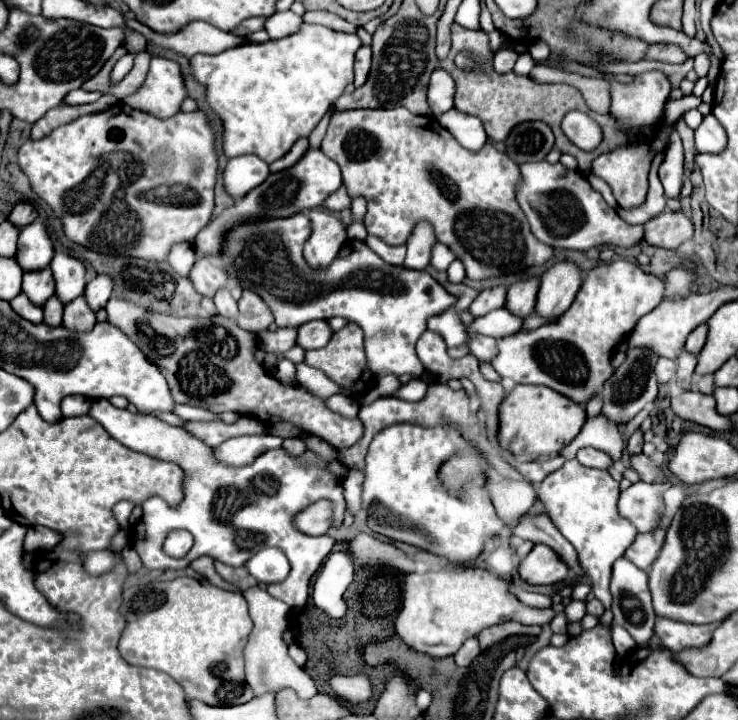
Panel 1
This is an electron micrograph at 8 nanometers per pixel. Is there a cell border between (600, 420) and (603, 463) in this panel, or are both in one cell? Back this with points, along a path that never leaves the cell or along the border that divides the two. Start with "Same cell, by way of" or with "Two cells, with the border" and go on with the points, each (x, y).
Two cells, with the border (575, 458), (576, 452), (579, 449), (582, 449), (583, 447), (594, 447), (599, 451), (604, 451), (608, 455), (608, 458), (611, 458), (612, 464)

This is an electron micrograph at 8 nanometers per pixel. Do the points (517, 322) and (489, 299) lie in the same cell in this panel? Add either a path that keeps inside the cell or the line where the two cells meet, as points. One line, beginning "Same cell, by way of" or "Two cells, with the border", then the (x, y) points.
Two cells, with the border (476, 318), (482, 317), (483, 315), (487, 315), (487, 313), (490, 313), (495, 309), (500, 309), (501, 307), (505, 306)

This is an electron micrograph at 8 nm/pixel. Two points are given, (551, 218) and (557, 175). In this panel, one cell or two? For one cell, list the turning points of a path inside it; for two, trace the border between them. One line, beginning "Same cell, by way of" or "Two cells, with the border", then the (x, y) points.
Same cell, by way of (529, 191)

